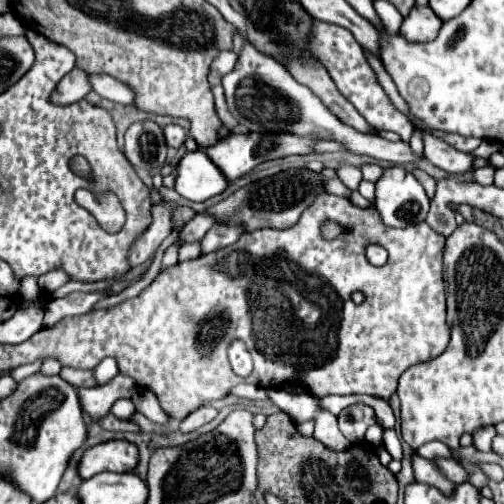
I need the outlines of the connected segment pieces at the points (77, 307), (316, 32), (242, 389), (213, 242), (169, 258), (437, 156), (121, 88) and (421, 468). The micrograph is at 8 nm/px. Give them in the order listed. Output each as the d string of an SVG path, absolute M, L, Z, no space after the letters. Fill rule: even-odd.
M71 293L63 299L55 299L47 303L45 317L43 317L43 327L53 327L61 321L61 317L75 317L75 315L85 315L91 311L91 307L107 295L99 293Z
M313 21L313 33L309 37L309 43L311 43L309 45L311 55L323 63L331 79L335 79L339 93L353 103L353 107L367 119L367 123L379 131L395 131L407 143L413 133L413 123L393 107L383 87L377 83L375 71L369 67L367 59L363 57L363 47L357 43L353 33L349 33L345 27L339 25Z
M235 385L231 389L231 395L243 397L243 399L265 399L265 391L255 385Z
M225 223L213 225L207 231L207 235L201 239L201 255L207 255L207 253L233 245L241 233L243 233L243 229L239 225L225 225Z
M173 243L173 245L165 251L165 255L163 255L163 259L161 259L161 269L159 269L159 273L177 263L177 251L179 251L179 243Z
M423 133L425 137L425 157L439 169L447 171L449 175L463 175L473 171L475 157L471 153L461 153L457 149L451 149L445 141L439 141L437 137L431 137Z
M91 75L91 85L93 91L99 93L103 99L109 99L113 103L121 105L133 105L135 103L135 93L129 89L129 85L113 79L111 75Z
M419 455L413 457L413 471L415 471L415 479L417 479L417 481L435 485L435 487L441 489L443 493L449 493L449 491L455 487L449 479L445 479L445 477L441 475L441 471L437 469L437 465L435 465L433 461L423 459L423 457L419 457Z

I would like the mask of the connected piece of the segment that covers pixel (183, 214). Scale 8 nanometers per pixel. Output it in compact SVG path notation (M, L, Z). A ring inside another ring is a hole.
M179 207L175 213L173 213L173 223L175 223L175 229L181 229L183 223L191 221L195 217L195 211L189 209L189 207Z

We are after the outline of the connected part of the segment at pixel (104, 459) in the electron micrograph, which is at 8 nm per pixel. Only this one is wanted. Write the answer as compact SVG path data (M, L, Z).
M115 439L87 449L79 463L79 475L83 479L89 479L101 471L113 471L113 473L135 471L137 461L139 461L137 445Z

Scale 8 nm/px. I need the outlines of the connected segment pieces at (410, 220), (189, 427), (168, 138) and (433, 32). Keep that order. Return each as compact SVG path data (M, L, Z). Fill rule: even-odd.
M393 165L383 171L383 177L375 183L375 187L375 207L385 225L409 227L425 221L429 199L413 173Z
M203 405L203 407L199 407L197 411L193 411L189 417L185 417L185 419L181 421L181 431L183 431L183 433L195 431L195 429L199 429L201 425L209 423L211 419L215 419L215 417L217 417L217 409L211 407L211 405Z
M167 125L167 127L163 129L163 133L165 133L165 143L167 143L169 147L179 149L179 147L183 145L183 141L185 141L185 131L183 131L181 125Z
M429 5L425 7L413 7L409 11L409 15L403 19L401 25L401 35L405 35L409 41L433 41L433 37L437 37L439 29L441 29L443 21L433 13L433 9L429 9Z

